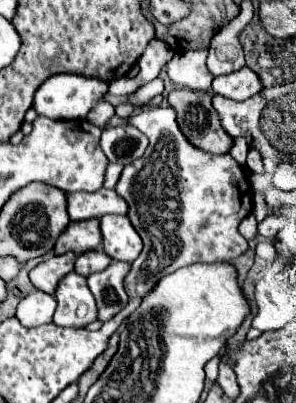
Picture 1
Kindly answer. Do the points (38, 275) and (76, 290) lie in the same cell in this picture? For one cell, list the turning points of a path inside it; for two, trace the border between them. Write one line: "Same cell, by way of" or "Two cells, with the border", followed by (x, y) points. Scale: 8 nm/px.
Two cells, with the border (55, 296), (57, 284), (59, 284), (59, 282), (67, 274), (69, 274), (69, 272), (74, 271)

